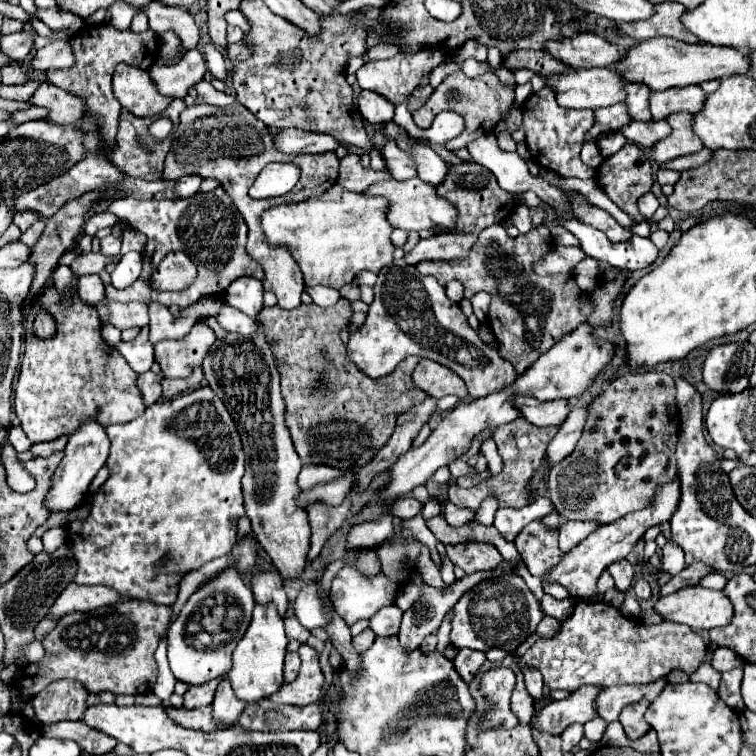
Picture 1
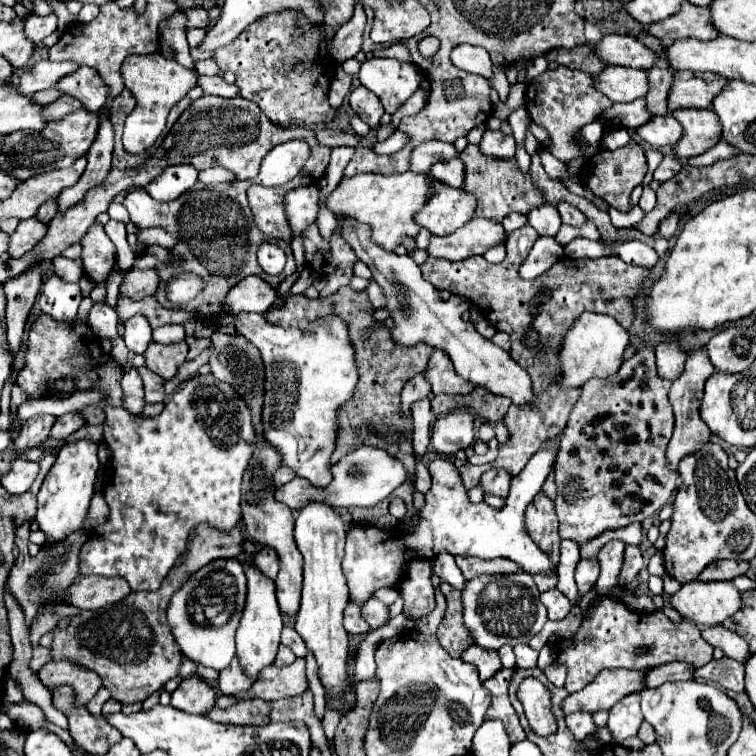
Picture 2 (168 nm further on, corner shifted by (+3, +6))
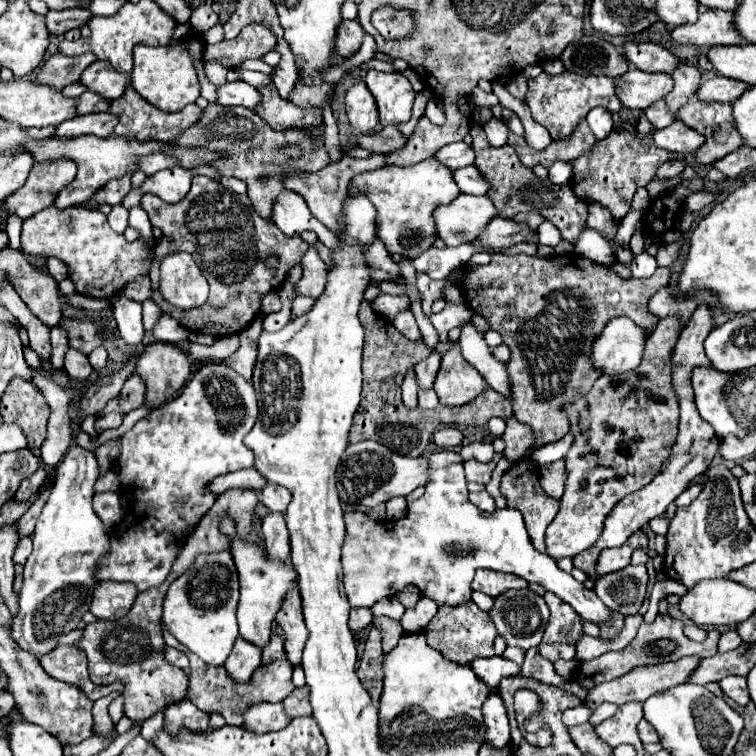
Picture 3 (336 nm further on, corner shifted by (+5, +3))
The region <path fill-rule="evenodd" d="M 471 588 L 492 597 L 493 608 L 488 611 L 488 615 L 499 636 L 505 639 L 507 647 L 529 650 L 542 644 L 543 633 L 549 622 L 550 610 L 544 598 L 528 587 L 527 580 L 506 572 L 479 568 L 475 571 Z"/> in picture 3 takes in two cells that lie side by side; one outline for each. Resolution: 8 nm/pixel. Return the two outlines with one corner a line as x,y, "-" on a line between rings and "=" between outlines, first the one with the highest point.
485,568
475,571
471,583
472,590
478,590
490,597
498,597
499,594
510,589
525,589
528,582
520,576
508,574
506,572
496,572
=
531,588
506,590
498,597
492,597
493,608
488,611
492,623
499,634
505,639
507,647
518,647
523,650
539,647
543,633
549,622
550,610
545,600

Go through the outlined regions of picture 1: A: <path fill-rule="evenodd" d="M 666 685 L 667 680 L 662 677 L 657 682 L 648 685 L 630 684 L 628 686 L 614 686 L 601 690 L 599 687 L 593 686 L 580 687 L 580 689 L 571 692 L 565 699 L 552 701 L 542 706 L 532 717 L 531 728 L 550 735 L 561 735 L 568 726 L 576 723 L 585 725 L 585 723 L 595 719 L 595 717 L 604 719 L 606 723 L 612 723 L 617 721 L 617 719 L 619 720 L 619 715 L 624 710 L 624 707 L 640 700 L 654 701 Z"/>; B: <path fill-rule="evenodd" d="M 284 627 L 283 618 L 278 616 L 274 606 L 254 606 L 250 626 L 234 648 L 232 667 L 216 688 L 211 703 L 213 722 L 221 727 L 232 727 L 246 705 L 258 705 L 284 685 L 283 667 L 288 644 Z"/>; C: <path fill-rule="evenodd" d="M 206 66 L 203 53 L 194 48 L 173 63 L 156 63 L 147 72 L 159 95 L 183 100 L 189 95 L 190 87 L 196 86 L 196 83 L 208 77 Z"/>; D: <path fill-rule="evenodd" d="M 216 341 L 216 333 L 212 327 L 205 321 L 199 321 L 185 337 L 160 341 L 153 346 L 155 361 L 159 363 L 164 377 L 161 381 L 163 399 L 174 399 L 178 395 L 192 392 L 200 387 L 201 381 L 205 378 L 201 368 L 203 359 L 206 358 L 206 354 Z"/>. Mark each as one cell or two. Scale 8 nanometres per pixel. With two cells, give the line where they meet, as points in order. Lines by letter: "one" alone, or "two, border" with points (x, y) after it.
A: two, border (601, 690), (593, 700), (597, 716)
B: two, border (225, 678), (235, 695), (245, 705)
C: one
D: two, border (200, 367), (198, 366), (187, 377), (164, 378)

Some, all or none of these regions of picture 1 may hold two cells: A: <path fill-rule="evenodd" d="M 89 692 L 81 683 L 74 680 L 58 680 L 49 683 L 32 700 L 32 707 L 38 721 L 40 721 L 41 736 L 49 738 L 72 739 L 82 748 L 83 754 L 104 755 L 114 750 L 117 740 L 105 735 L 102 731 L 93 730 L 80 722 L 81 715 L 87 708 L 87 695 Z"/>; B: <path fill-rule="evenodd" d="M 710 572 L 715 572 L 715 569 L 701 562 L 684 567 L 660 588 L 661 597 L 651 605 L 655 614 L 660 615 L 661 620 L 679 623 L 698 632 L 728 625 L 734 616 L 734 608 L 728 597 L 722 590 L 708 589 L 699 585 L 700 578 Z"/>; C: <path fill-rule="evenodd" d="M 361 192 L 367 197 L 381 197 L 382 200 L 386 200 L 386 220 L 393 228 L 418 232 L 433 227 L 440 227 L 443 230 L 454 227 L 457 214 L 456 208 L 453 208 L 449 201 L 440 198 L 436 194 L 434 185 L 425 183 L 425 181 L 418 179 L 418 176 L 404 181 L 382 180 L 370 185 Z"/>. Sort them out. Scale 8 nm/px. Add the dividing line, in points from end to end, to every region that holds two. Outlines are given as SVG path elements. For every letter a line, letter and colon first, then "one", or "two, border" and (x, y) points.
A: two, border (79, 720), (65, 719), (52, 724), (41, 725)
B: two, border (698, 584), (683, 586), (661, 596)
C: one

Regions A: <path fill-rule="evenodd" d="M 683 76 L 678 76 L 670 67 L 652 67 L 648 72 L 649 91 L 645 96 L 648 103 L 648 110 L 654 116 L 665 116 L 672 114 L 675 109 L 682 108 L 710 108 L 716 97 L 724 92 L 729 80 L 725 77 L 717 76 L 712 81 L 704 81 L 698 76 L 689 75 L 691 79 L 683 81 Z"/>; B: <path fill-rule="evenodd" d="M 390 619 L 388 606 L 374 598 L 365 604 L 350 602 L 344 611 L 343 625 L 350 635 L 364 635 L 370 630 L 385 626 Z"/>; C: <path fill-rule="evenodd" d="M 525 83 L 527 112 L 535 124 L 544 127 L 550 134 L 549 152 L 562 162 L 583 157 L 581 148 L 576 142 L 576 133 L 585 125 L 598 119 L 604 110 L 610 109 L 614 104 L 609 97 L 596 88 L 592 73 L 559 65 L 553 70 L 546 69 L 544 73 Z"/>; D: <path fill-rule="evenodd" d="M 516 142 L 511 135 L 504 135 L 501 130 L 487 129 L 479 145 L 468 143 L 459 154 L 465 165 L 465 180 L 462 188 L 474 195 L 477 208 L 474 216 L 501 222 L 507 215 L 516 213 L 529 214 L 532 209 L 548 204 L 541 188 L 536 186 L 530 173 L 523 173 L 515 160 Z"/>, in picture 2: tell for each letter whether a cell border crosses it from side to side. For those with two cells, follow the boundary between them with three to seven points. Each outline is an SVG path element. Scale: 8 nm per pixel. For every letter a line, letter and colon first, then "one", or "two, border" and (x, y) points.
A: two, border (677, 75), (669, 89), (667, 100), (671, 112)
B: two, border (362, 604), (360, 616), (370, 629)
C: one
D: two, border (479, 145), (479, 149), (485, 154), (513, 158)

